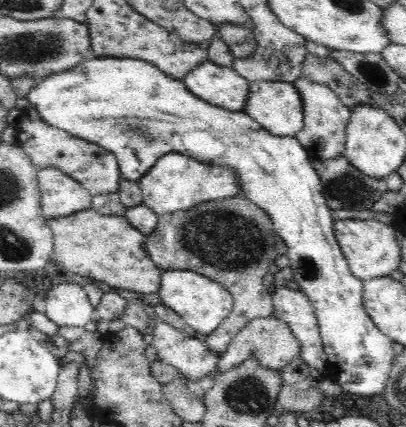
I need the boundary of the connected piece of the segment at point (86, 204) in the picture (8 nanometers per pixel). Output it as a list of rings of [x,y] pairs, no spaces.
[[[56,168],[37,170],[42,213],[48,220],[63,218],[92,207],[93,195]]]

